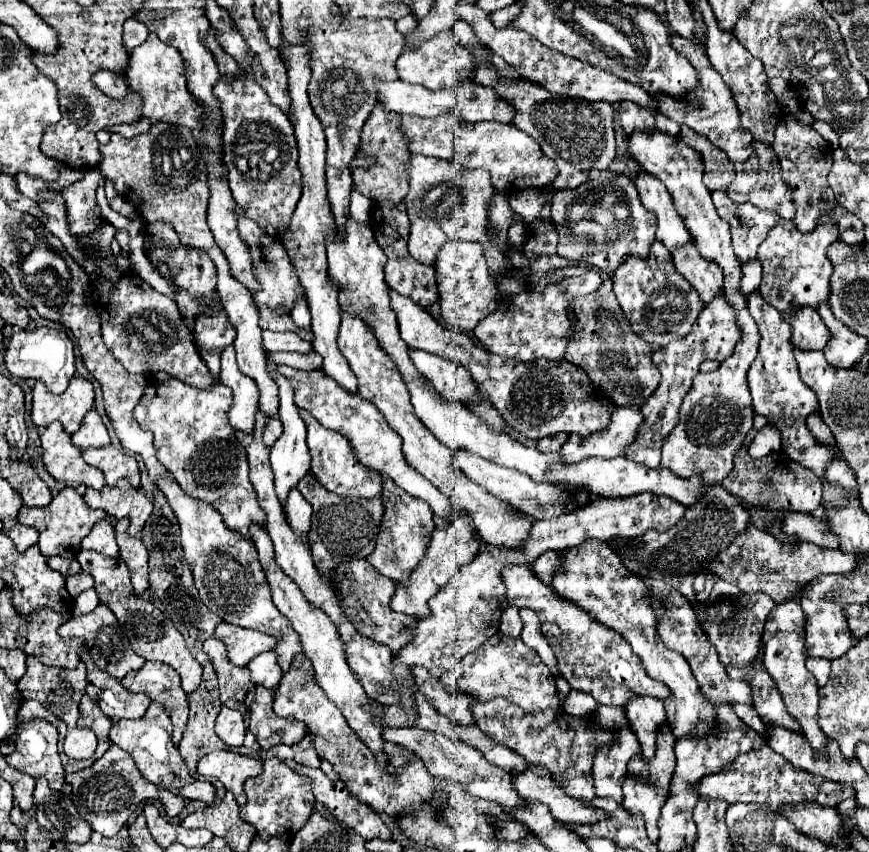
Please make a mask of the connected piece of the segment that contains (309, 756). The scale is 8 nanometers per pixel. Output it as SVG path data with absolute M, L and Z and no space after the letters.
M310 733L300 743L296 743L296 747L294 747L294 761L300 763L300 765L306 765L306 767L320 767L320 757L316 755L316 751L312 747Z

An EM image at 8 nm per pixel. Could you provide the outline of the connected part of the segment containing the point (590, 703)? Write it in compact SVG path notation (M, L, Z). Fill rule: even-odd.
M570 689L562 709L566 715L574 715L574 717L590 717L594 713L594 709L598 707L598 703L594 701L592 695L584 693L584 691L576 691Z

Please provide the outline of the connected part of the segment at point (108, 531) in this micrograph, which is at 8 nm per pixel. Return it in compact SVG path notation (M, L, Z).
M98 521L90 535L84 537L82 541L82 549L92 549L92 551L98 551L106 557L119 557L119 548L116 545L116 539L114 539L114 527L112 523L108 521Z

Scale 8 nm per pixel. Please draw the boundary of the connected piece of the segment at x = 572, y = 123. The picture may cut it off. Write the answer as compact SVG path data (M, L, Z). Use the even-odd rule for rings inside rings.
M480 61L480 65L476 65L474 81L496 89L504 101L512 101L512 107L516 109L516 121L512 123L520 131L532 135L532 139L540 143L542 151L558 165L560 175L554 181L554 189L576 189L588 179L592 169L608 169L616 159L616 139L612 127L614 111L610 103L590 103L584 99L558 97L526 79L496 81L496 73L492 73L492 65L488 65L488 61Z

